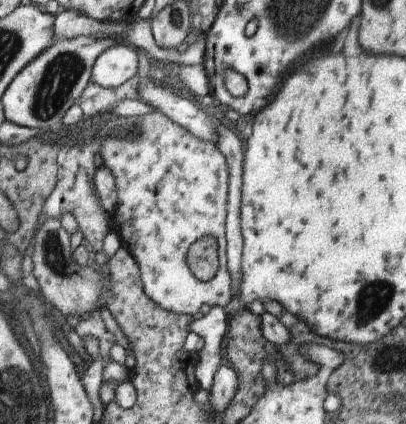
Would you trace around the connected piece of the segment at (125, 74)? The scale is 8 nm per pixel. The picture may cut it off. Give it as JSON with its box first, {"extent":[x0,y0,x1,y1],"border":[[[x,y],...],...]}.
{"extent":[90,45,139,88],"border":[[[115,45],[108,47],[95,60],[90,81],[105,88],[116,88],[137,74],[139,57],[136,47]]]}

